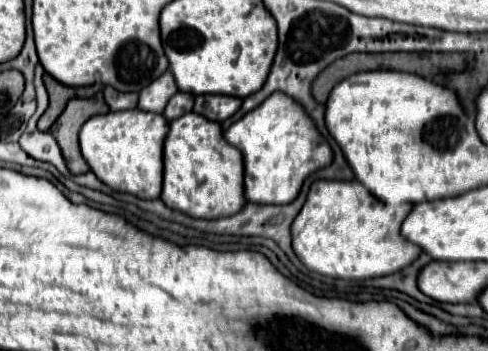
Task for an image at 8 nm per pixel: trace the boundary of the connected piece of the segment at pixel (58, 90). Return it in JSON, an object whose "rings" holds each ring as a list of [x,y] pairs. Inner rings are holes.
{"rings":[[[43,75],[43,81],[45,81],[45,87],[47,87],[47,93],[49,93],[49,107],[47,111],[41,115],[39,123],[37,123],[37,129],[41,131],[49,131],[49,127],[55,123],[55,119],[63,113],[65,105],[69,99],[75,97],[75,89],[67,87],[67,85],[61,85],[59,81],[55,81],[51,75]]]}

